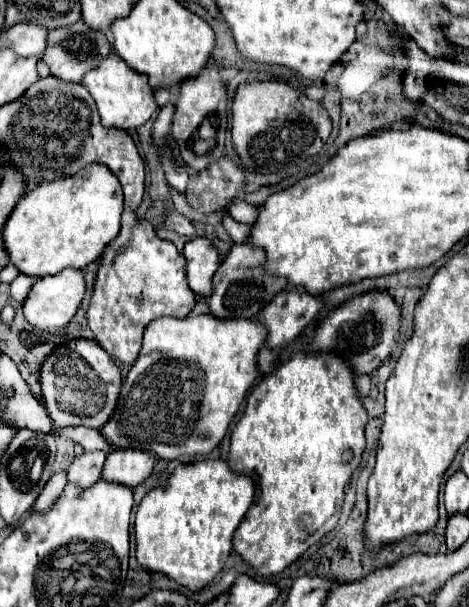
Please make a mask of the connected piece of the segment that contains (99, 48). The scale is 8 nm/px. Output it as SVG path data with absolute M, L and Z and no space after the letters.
M75 22L57 30L51 30L47 34L47 48L41 56L41 60L49 66L51 76L57 76L65 82L81 82L85 72L95 68L103 56L109 52L109 42L103 32L95 32L87 28L83 22Z

